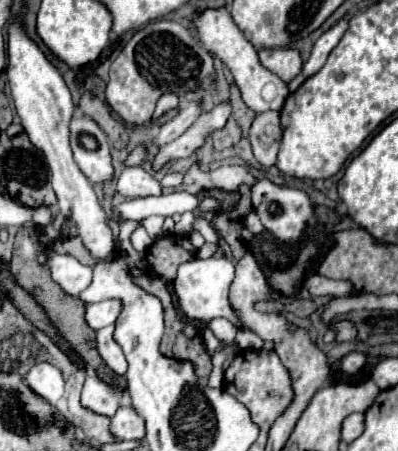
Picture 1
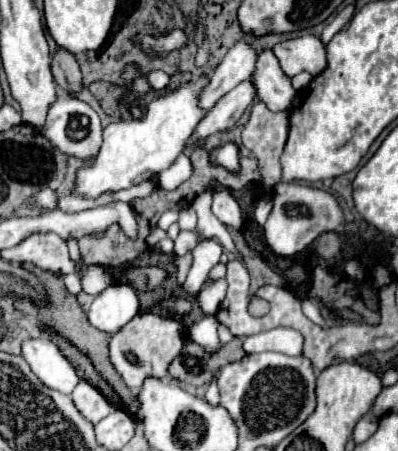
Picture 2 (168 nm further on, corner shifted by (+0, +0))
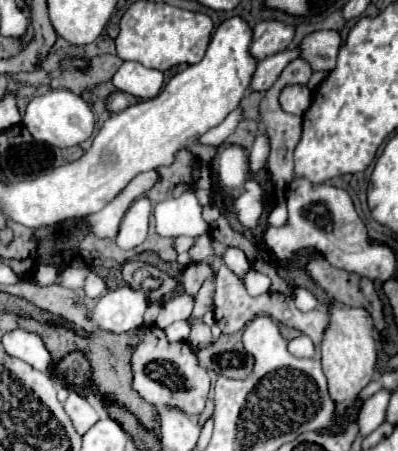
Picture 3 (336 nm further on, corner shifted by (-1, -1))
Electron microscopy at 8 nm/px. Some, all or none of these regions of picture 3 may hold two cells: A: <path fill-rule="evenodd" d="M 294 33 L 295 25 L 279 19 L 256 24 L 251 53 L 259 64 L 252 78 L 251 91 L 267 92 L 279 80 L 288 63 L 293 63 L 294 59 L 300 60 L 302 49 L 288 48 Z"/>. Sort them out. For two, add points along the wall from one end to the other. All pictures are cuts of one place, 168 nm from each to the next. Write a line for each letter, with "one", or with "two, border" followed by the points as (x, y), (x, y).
A: two, border (288, 48), (273, 52), (259, 61)

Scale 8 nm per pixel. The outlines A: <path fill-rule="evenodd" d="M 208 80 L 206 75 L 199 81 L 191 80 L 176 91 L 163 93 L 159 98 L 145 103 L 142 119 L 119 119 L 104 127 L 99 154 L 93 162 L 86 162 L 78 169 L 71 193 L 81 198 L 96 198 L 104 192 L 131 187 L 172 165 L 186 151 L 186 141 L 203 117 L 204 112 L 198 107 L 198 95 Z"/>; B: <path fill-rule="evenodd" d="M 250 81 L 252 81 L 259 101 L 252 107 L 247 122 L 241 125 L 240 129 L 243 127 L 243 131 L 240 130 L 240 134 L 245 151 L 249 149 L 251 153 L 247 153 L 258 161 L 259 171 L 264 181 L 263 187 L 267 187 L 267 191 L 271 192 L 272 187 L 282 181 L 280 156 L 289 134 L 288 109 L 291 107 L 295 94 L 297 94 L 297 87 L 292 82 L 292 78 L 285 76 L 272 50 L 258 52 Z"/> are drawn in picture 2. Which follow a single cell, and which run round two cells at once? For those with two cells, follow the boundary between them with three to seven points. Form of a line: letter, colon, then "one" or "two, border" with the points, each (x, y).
A: one
B: two, border (258, 102), (261, 101), (273, 111), (287, 112)

